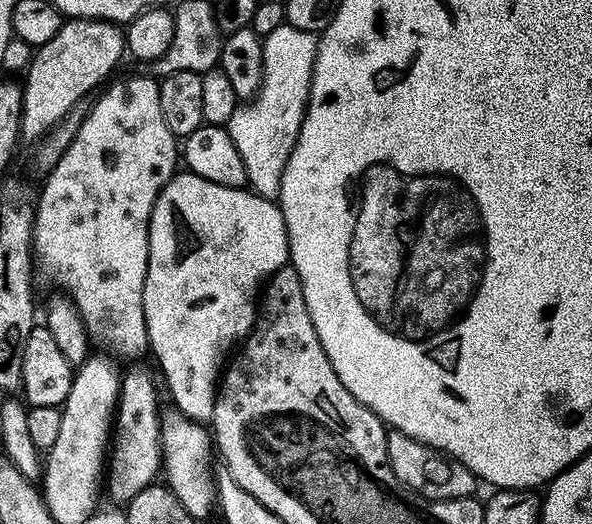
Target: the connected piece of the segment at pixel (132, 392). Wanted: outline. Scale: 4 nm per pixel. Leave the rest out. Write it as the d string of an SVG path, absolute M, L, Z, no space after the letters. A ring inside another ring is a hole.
M138 367L121 376L121 390L118 393L116 410L112 418L112 438L109 440L108 466L104 471L104 487L110 490L118 505L130 502L140 489L151 486L159 478L163 466L162 422L158 391L154 379L146 367Z

